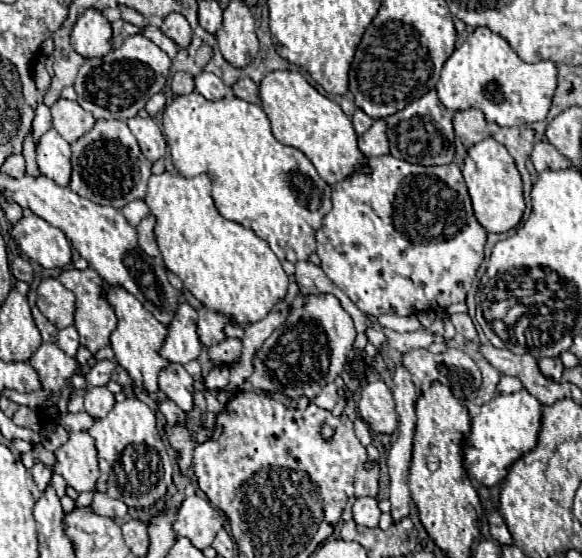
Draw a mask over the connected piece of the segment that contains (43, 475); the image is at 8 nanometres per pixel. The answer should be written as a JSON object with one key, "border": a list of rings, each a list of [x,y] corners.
{"border":[[[35,464],[35,466],[31,468],[31,476],[33,476],[35,484],[39,486],[39,490],[45,492],[47,486],[51,484],[51,476],[53,476],[53,472],[51,472],[51,468],[45,466],[45,464]]]}

